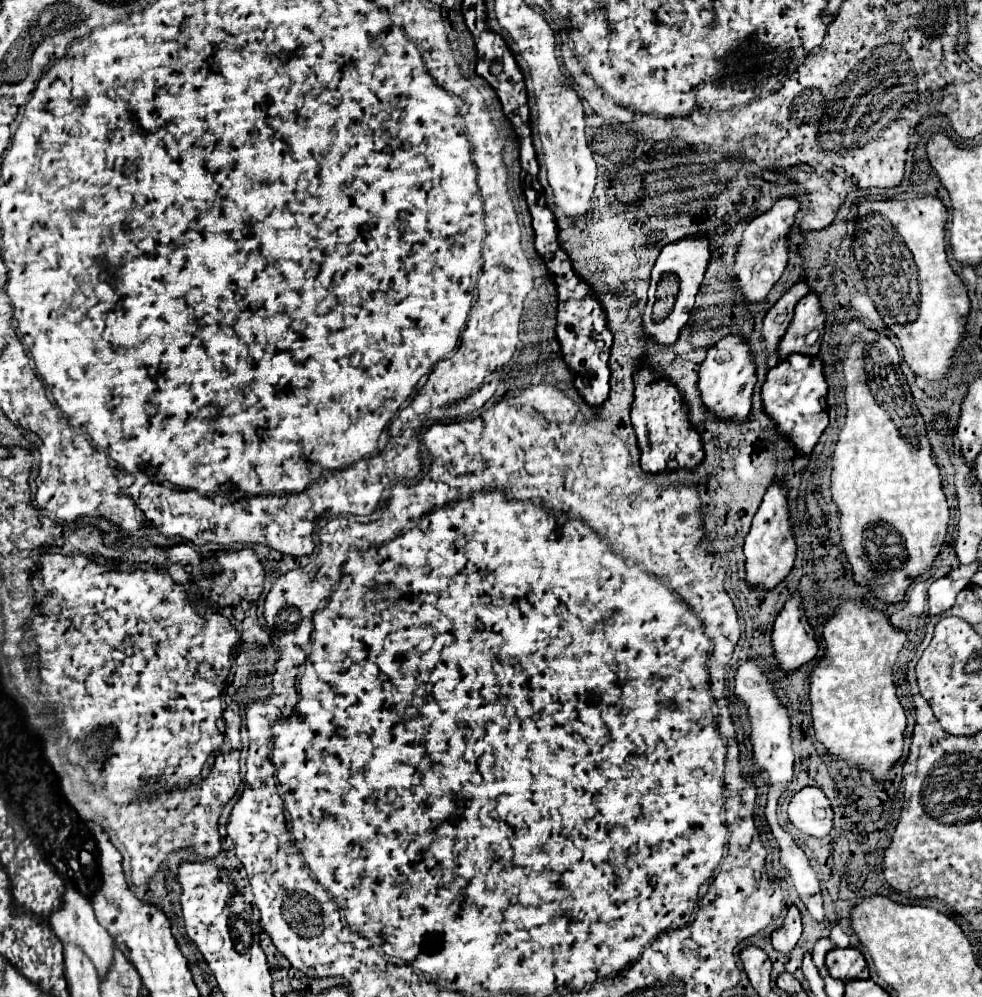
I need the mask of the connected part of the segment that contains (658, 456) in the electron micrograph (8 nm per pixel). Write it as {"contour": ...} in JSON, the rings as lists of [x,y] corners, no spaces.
{"contour":[[[641,368],[635,374],[635,402],[631,408],[631,424],[637,434],[637,444],[641,450],[641,470],[647,474],[663,474],[663,472],[679,472],[679,470],[695,470],[703,462],[703,448],[701,448],[701,438],[693,428],[689,428],[689,420],[685,420],[685,404],[681,404],[681,394],[673,384],[667,380],[655,380],[655,376]]]}

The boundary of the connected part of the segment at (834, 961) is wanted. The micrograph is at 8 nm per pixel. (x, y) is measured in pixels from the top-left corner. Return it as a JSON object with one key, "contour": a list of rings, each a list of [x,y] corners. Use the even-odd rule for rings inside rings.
{"contour":[[[835,948],[827,954],[827,970],[831,978],[837,980],[855,980],[855,978],[869,978],[867,962],[857,948]]]}

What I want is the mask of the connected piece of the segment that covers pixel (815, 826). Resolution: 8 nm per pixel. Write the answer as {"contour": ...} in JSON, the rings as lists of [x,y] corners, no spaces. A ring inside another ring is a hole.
{"contour":[[[813,786],[799,790],[789,802],[789,820],[803,834],[823,838],[833,828],[833,810],[827,796]]]}

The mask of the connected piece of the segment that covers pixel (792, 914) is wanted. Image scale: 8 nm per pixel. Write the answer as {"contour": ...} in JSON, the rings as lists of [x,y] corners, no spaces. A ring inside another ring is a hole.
{"contour":[[[791,906],[785,916],[783,926],[771,934],[773,948],[781,954],[789,954],[795,948],[799,936],[801,936],[801,914],[795,906]]]}

